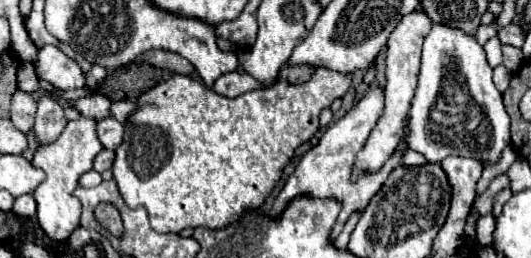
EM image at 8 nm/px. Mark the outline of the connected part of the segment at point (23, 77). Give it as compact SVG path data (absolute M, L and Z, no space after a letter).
M22 61L18 69L18 89L26 93L34 93L38 89L38 77L34 73L34 65L30 61Z

